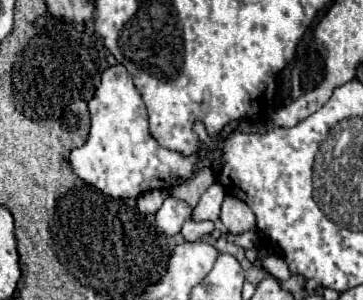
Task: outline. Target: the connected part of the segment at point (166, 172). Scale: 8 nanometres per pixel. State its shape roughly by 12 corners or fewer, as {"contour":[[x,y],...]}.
{"contour":[[123,65],[89,101],[69,157],[85,183],[129,199],[193,179],[197,157],[157,145]]}

